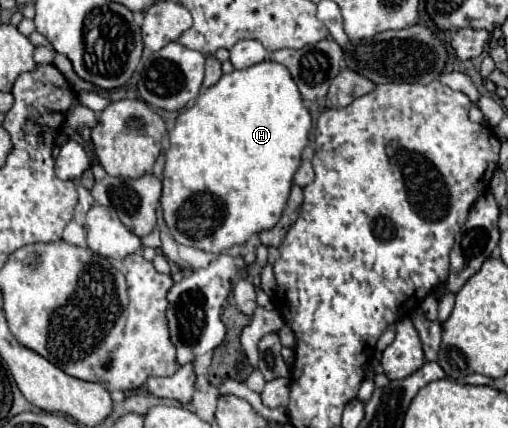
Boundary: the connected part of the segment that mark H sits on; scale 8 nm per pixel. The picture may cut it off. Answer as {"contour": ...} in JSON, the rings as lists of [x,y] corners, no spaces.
{"contour":[[[267,60],[245,70],[223,74],[217,84],[199,94],[191,108],[177,116],[175,128],[169,132],[161,208],[173,240],[183,246],[219,254],[235,244],[245,244],[261,230],[273,228],[287,204],[293,174],[299,168],[305,142],[309,142],[309,130],[311,114],[303,106],[301,94],[285,66]]]}

